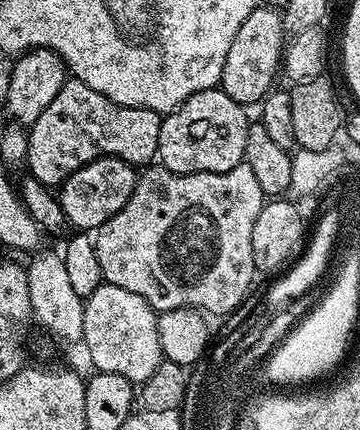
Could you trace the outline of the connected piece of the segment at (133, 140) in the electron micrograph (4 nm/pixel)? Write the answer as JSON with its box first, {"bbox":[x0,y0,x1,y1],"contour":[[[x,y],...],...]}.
{"bbox":[26,78,163,189],"contour":[[[67,78],[60,93],[56,93],[56,101],[52,101],[52,105],[48,105],[48,109],[44,109],[44,113],[40,113],[40,117],[36,117],[36,121],[29,124],[26,158],[29,174],[38,178],[44,186],[58,189],[69,175],[76,173],[85,163],[90,163],[93,159],[113,157],[123,159],[131,165],[149,164],[158,153],[162,121],[163,116],[157,111],[120,105],[104,97],[104,93],[96,93],[96,89],[88,89],[88,85],[84,85],[78,79]]]}

